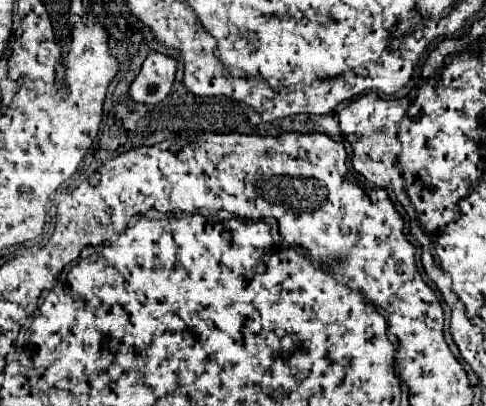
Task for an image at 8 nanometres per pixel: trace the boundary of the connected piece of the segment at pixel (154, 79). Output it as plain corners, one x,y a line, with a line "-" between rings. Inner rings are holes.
151,53
141,65
139,75
131,83
129,97
135,103
143,103
143,105
161,103
171,91
175,69
177,69
175,59
163,53

